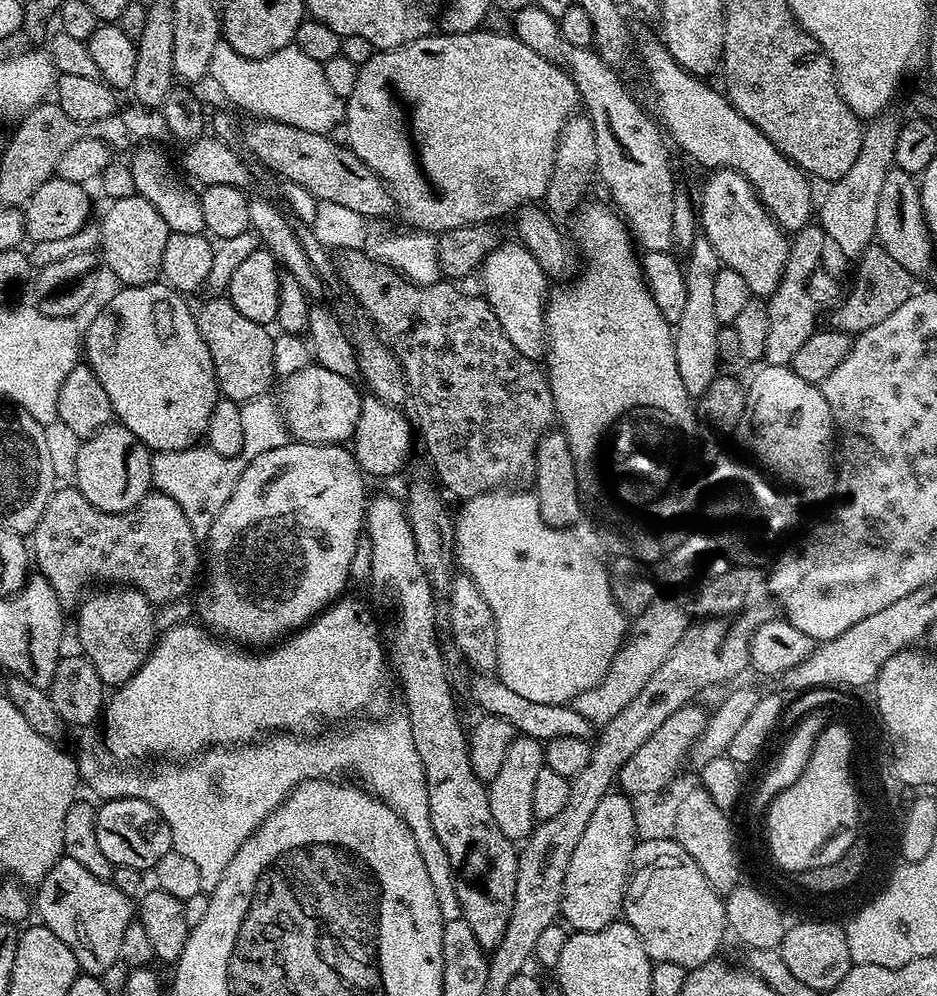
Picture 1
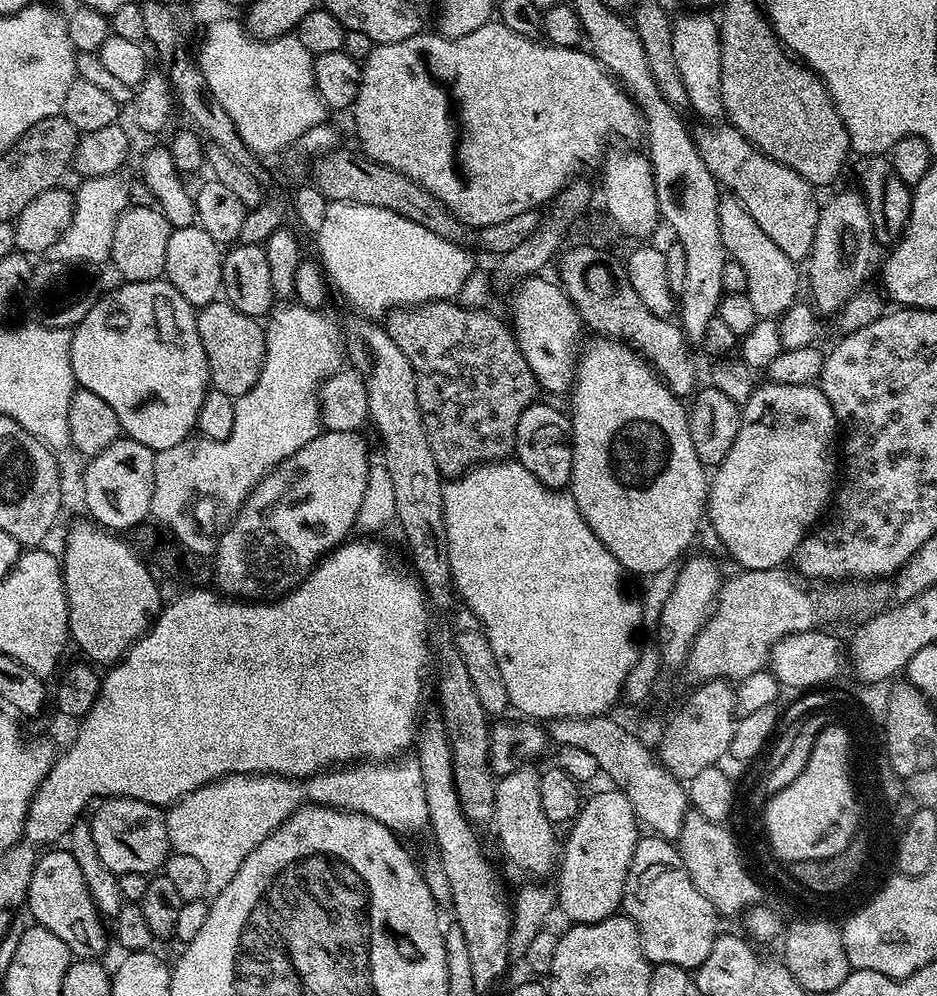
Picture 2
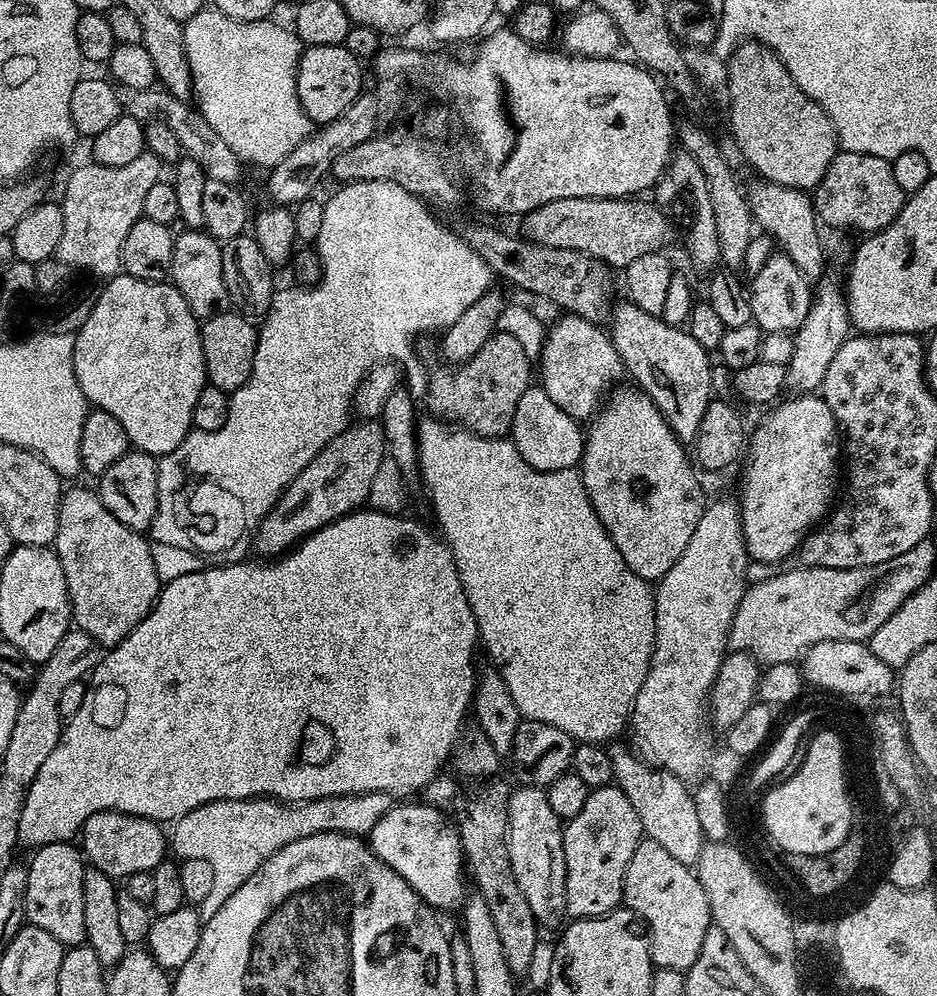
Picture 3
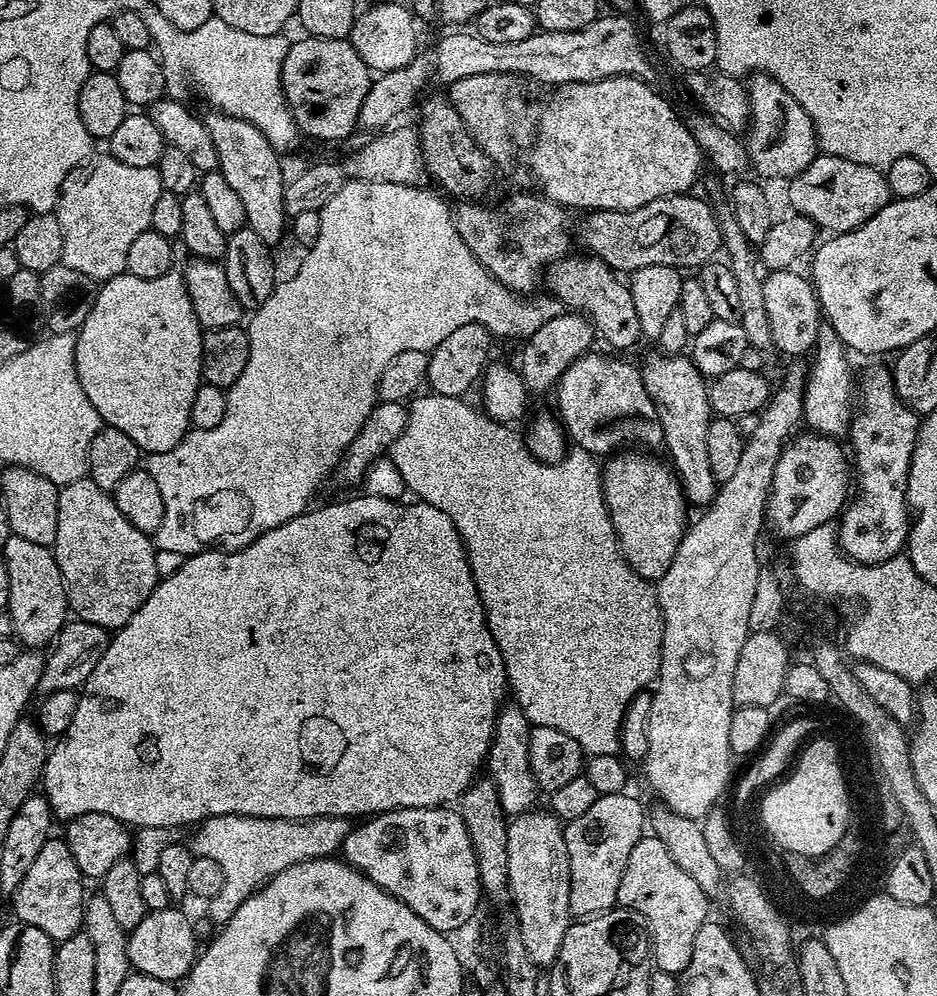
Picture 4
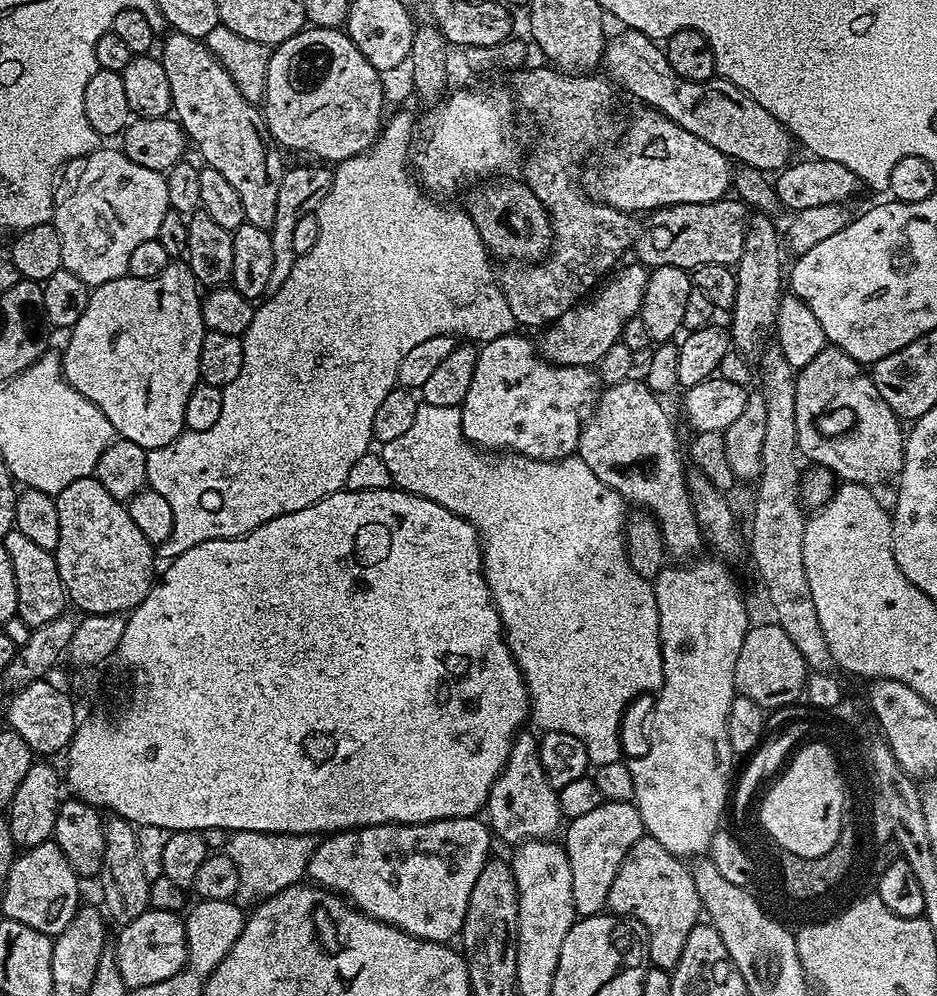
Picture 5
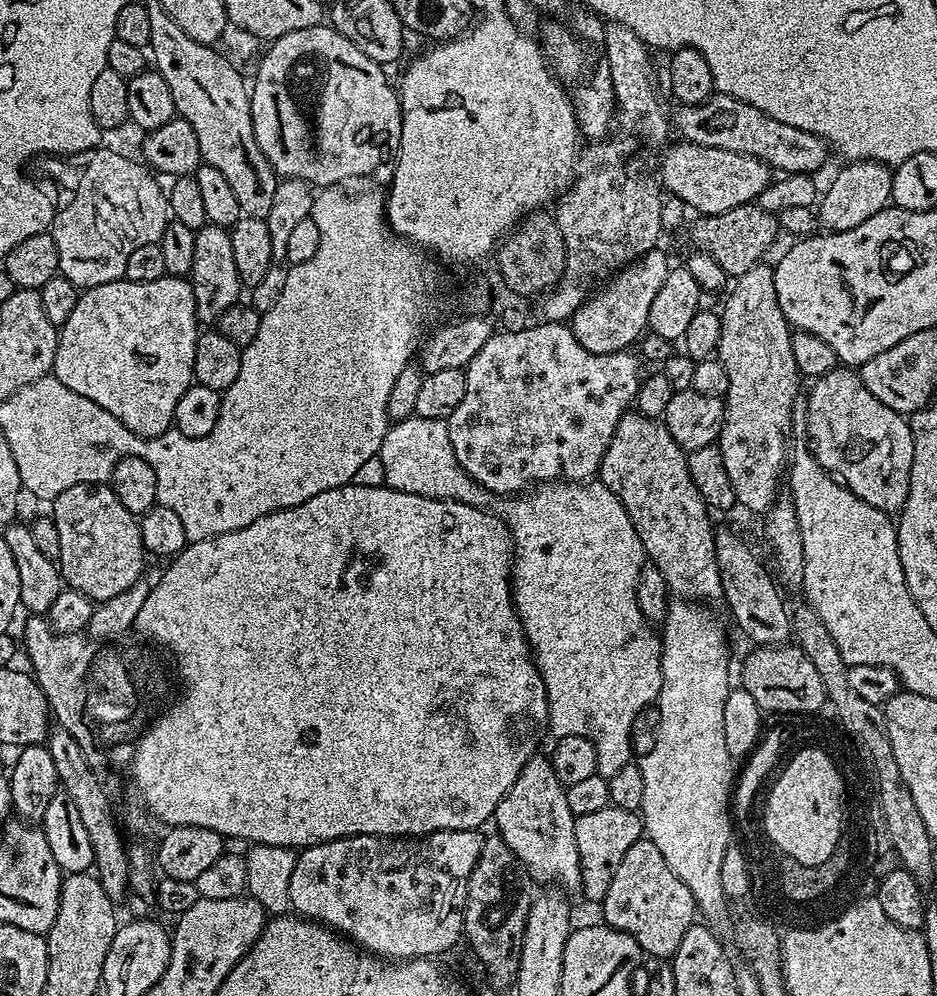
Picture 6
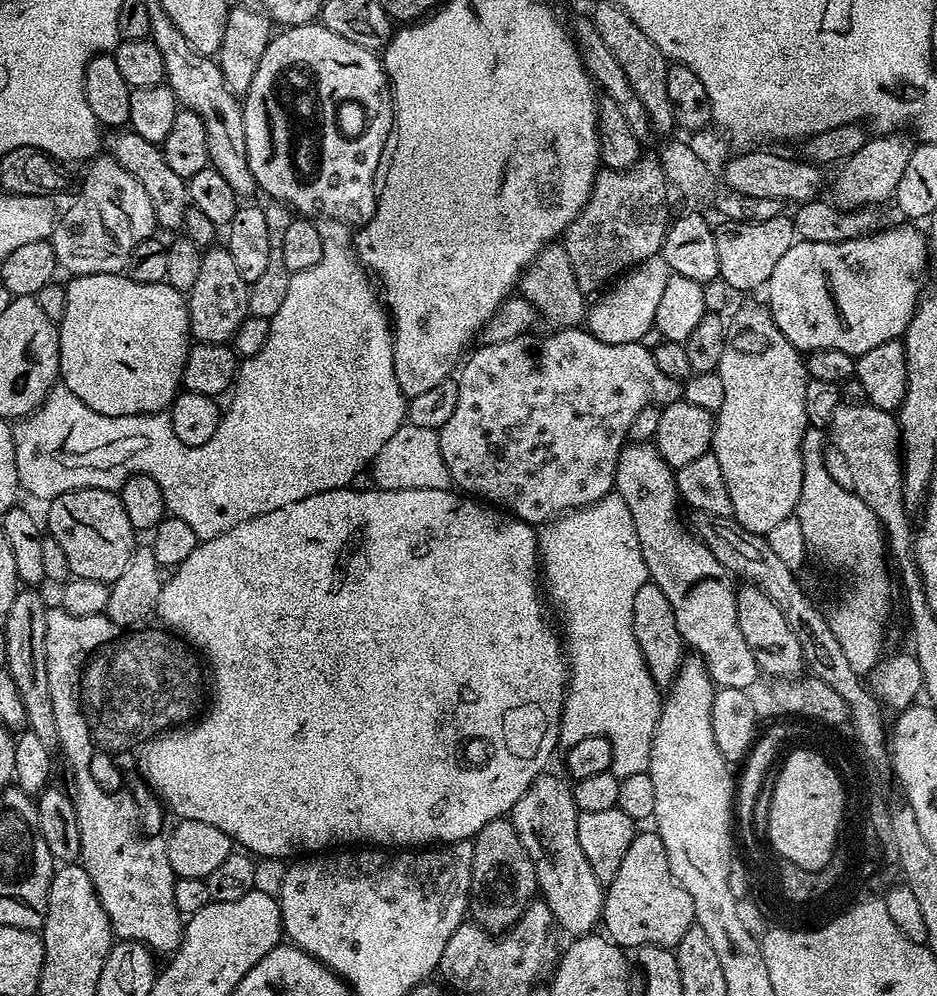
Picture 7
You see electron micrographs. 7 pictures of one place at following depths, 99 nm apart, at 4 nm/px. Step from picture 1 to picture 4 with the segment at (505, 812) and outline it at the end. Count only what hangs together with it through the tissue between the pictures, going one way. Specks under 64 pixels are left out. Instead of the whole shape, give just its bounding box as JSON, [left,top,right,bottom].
[506,810,574,966]

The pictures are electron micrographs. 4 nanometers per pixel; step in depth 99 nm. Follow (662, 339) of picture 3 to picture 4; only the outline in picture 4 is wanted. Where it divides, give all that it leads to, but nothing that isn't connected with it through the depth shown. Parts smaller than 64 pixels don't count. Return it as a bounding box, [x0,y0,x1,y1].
[640,354,718,506]

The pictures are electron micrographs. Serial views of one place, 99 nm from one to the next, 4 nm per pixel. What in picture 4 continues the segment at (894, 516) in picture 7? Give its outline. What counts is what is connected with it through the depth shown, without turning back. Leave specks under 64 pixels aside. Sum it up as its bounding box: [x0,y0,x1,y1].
[804,322,854,438]

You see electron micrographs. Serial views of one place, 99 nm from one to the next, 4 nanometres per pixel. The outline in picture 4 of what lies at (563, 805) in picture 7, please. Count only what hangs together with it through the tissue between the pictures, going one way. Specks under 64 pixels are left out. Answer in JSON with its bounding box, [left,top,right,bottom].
[486,702,538,817]

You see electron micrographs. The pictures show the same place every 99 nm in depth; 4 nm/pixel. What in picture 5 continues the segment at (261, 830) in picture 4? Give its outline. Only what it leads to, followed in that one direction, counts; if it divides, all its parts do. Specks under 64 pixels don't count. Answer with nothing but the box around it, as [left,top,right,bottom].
[226,832,318,902]

